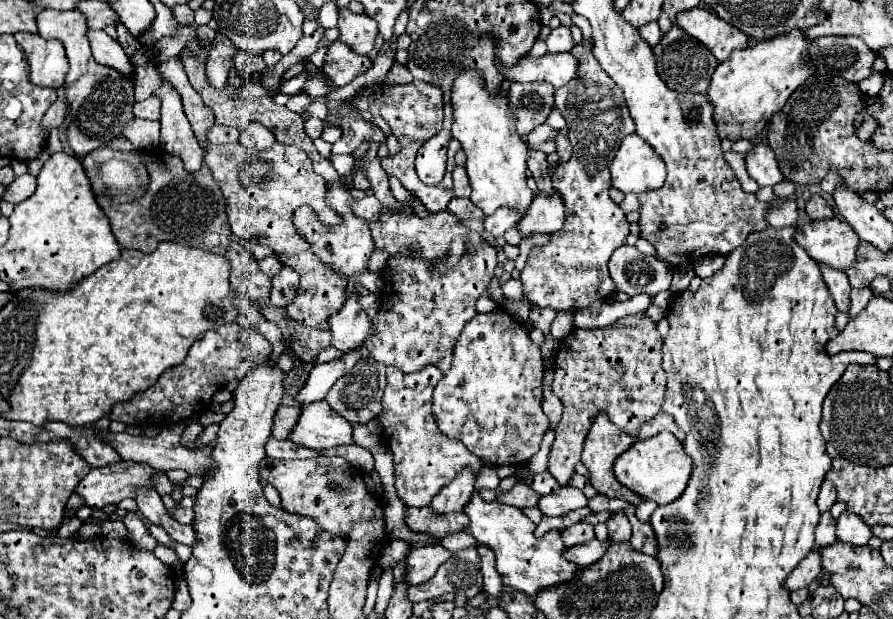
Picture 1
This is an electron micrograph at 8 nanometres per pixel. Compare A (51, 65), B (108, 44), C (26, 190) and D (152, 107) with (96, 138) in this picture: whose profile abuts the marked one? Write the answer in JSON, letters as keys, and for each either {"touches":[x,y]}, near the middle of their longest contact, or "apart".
{"A":{"touches":[64,53]},"B":{"touches":[101,63]},"C":"apart","D":{"touches":[132,109]}}

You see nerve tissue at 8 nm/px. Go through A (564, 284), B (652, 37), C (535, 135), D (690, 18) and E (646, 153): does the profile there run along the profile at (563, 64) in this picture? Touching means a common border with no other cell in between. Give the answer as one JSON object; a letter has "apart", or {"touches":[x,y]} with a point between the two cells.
{"A":{"touches":[574,74]},"B":"apart","C":"apart","D":"apart","E":"apart"}

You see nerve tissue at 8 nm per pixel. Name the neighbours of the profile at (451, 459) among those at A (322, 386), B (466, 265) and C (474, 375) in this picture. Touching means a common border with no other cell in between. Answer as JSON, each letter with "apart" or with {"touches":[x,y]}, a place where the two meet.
{"A":"apart","B":{"touches":[418,370]},"C":{"touches":[445,433]}}

